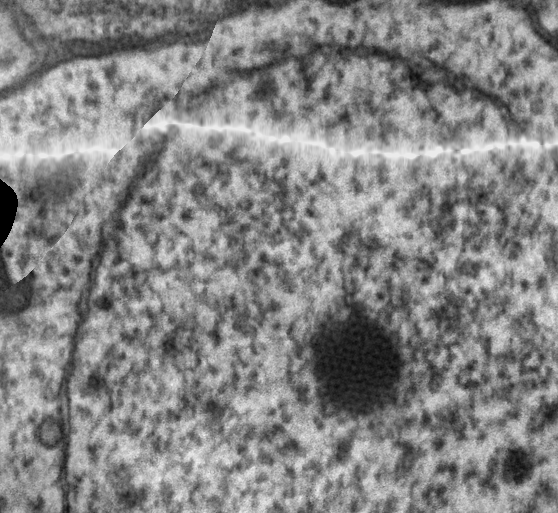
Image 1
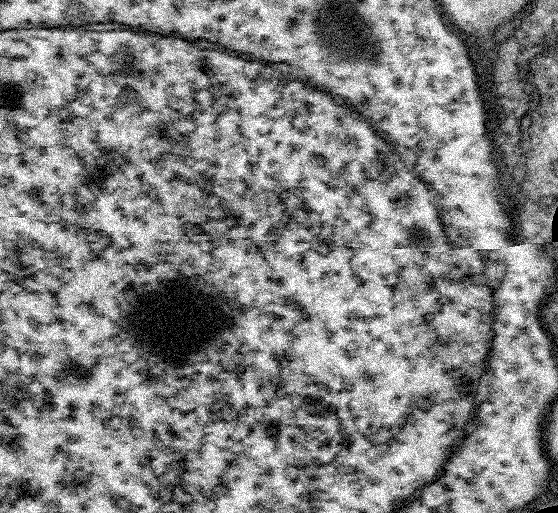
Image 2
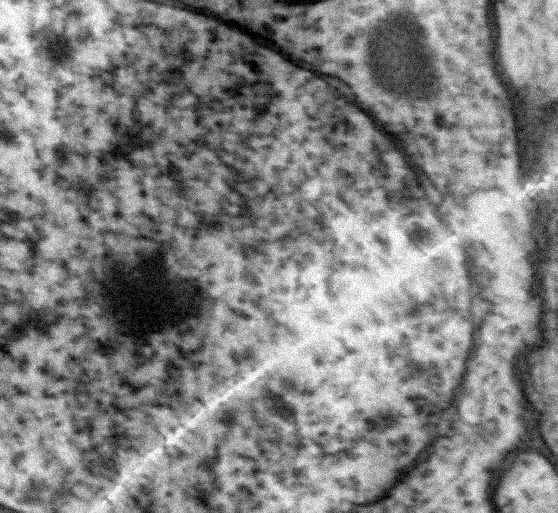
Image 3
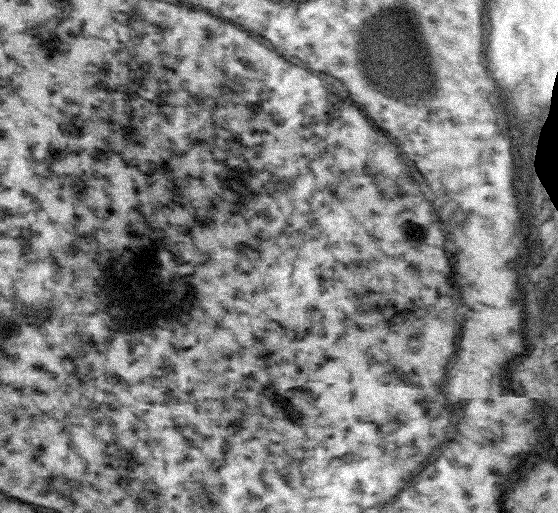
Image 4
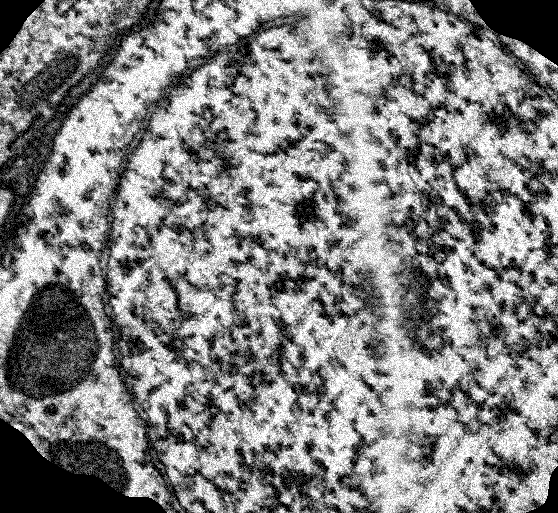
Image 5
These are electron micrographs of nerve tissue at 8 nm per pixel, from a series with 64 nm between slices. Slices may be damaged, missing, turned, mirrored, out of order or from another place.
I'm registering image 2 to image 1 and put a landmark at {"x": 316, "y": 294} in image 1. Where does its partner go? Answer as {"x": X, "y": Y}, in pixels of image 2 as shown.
{"x": 244, "y": 279}

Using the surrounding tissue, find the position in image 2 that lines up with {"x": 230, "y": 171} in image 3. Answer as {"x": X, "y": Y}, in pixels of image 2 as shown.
{"x": 204, "y": 177}

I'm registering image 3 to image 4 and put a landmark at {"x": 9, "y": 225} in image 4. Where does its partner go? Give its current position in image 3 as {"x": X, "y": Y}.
{"x": 16, "y": 228}

